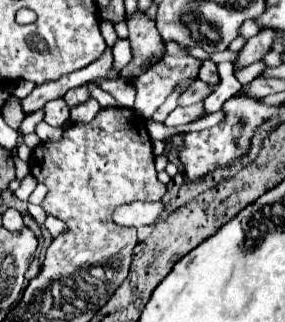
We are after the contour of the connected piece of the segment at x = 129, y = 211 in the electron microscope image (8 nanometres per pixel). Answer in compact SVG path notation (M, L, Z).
M135 201L135 203L127 203L119 207L115 211L115 221L119 221L121 225L133 225L133 227L153 225L157 217L163 213L163 209L165 209L163 201L157 201L157 203Z

